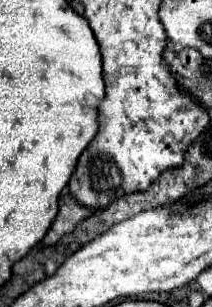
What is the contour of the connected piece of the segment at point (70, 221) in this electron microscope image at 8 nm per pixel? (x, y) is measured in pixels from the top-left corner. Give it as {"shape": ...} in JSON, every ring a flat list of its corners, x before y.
{"shape":[[63,195,59,199,59,213,49,229,49,233,45,235,45,239,41,241,43,247,51,247,55,245,65,233,71,233,79,221,89,217,89,209,79,205,71,195]]}

